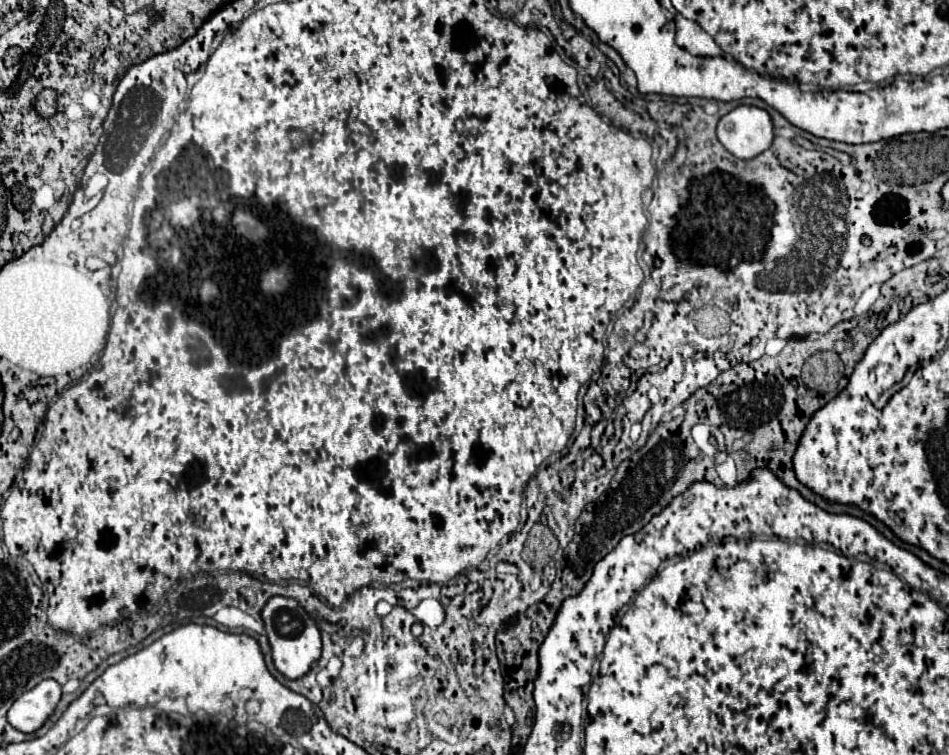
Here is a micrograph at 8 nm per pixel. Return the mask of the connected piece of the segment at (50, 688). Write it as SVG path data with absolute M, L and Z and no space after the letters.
M42 680L10 706L8 722L20 732L36 732L54 712L58 700L60 684L56 680Z

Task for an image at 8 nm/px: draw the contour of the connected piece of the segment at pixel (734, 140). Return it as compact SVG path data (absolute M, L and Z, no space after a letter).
M736 106L724 114L716 126L718 140L736 158L748 160L764 152L774 140L774 126L766 110L756 106Z

